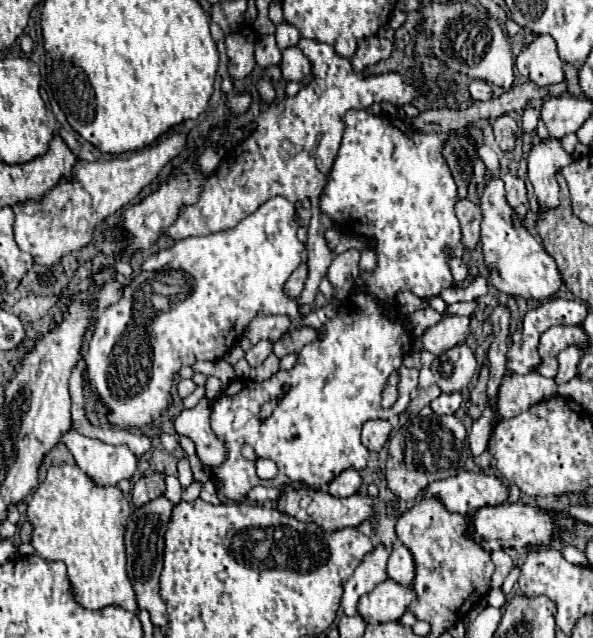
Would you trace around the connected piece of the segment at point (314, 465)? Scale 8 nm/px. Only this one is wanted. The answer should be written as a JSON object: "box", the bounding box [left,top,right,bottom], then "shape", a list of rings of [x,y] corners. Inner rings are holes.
{"box":[211,110,467,502],"shape":[[[349,110],[345,114],[341,148],[333,162],[325,192],[321,194],[321,210],[343,234],[355,234],[371,240],[373,252],[377,256],[377,266],[369,272],[361,272],[365,288],[353,290],[349,298],[339,304],[337,316],[321,326],[319,340],[307,344],[299,352],[297,364],[291,370],[277,372],[265,382],[253,382],[249,378],[235,380],[213,402],[211,428],[215,436],[225,444],[227,458],[211,472],[221,486],[219,494],[223,494],[225,498],[241,502],[257,484],[263,484],[255,472],[255,460],[245,460],[241,454],[241,448],[245,444],[253,446],[257,458],[271,458],[277,464],[279,474],[265,484],[277,488],[289,484],[305,484],[309,488],[325,490],[327,484],[343,470],[363,470],[367,466],[369,450],[361,444],[361,426],[367,420],[381,420],[393,414],[401,414],[409,406],[411,392],[417,388],[419,370],[409,370],[403,366],[403,356],[409,354],[413,348],[413,336],[403,326],[403,322],[393,316],[393,300],[401,290],[411,290],[413,294],[423,298],[439,296],[445,288],[453,286],[449,256],[443,250],[451,248],[451,256],[455,258],[463,258],[467,252],[461,242],[459,220],[455,216],[457,186],[441,152],[443,140],[439,134],[417,132],[401,118],[375,116],[365,110]],[[393,372],[399,374],[399,398],[387,410],[381,406],[381,398],[385,384]],[[265,402],[275,402],[275,412],[269,420],[259,422],[259,406]]]}

